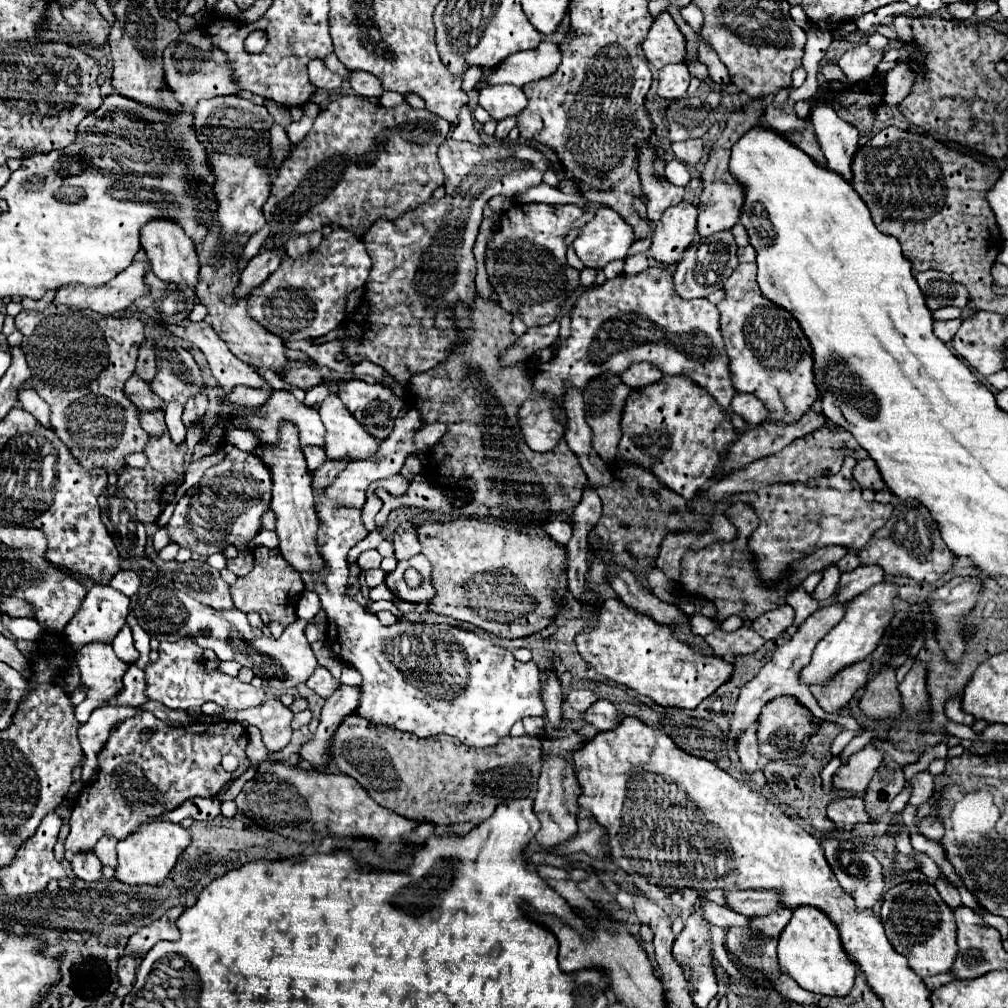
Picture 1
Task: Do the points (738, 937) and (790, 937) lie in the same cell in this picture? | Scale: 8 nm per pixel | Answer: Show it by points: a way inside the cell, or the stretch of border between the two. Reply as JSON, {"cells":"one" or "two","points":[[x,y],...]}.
{"cells":"two","points":[[793,909],[791,920],[789,920],[789,923],[783,928],[779,936],[777,954],[780,969],[791,976],[804,989]]}

